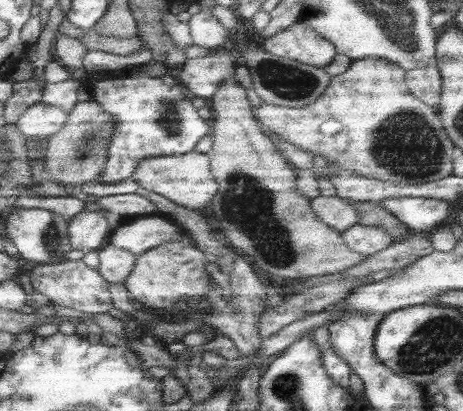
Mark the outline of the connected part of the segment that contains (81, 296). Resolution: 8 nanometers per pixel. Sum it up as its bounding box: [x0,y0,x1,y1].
[31,259,114,314]

